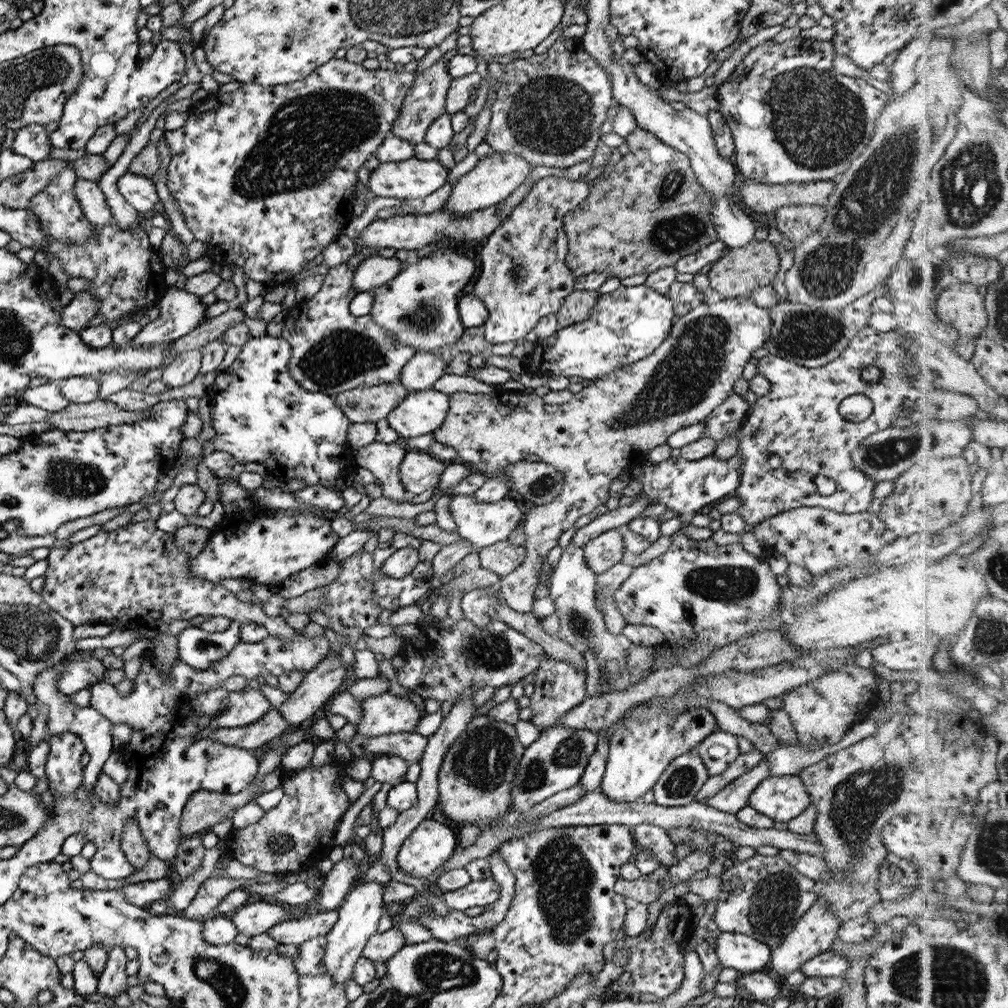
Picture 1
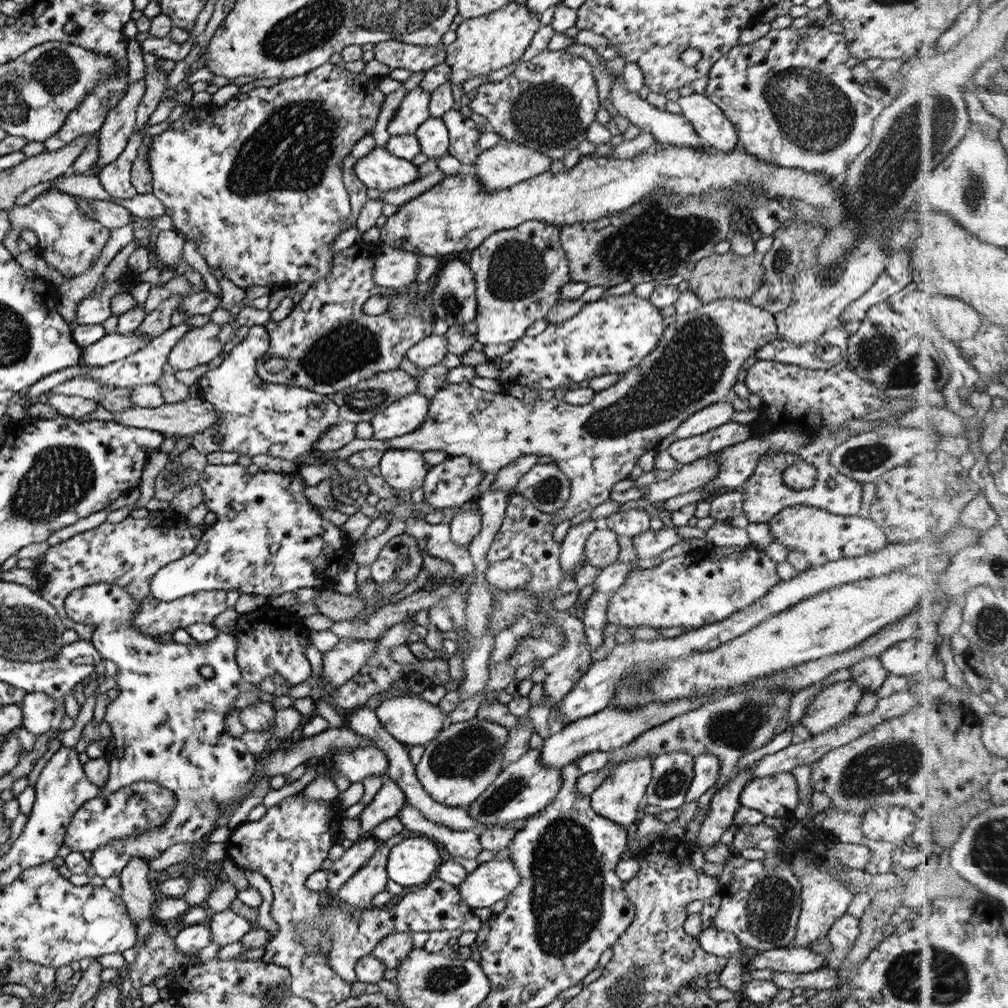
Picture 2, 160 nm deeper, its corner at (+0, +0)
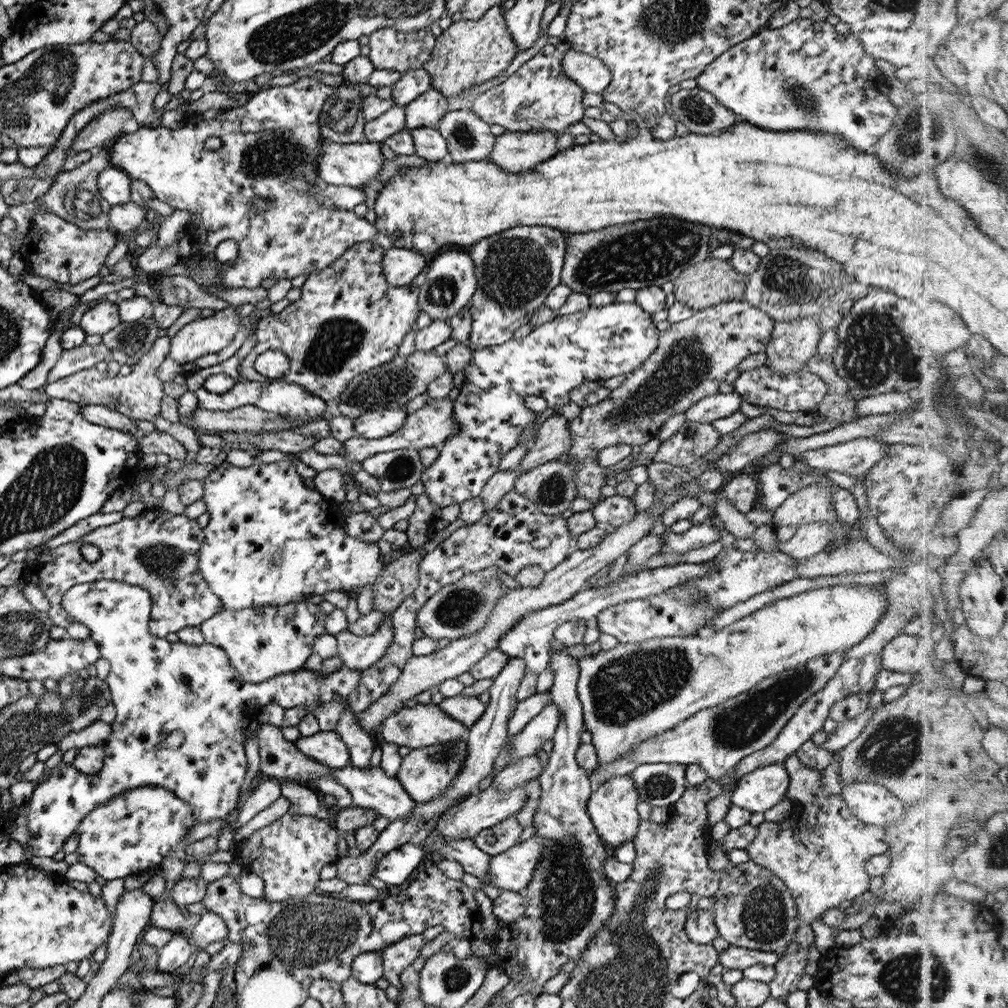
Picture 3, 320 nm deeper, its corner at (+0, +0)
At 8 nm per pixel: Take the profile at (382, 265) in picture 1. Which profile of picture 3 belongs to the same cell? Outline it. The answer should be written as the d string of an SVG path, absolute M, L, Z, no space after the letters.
M390 247L382 256L383 276L389 286L407 286L426 266L425 257L418 252Z

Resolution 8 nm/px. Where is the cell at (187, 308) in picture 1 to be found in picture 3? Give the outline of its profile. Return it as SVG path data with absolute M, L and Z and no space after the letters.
M101 343L93 346L81 344L75 348L62 350L57 361L49 370L45 382L49 384L74 372L94 368L94 364L100 360L110 360L110 350Z

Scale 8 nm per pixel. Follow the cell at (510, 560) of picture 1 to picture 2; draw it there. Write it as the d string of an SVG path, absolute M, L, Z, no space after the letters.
M505 559L488 566L486 580L497 589L521 589L530 582L531 571L521 562Z

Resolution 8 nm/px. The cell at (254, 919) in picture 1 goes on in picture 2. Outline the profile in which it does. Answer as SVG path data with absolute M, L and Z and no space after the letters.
M229 909L209 913L204 922L208 926L210 936L212 936L210 940L221 946L237 943L246 932L255 928L255 926L250 926L248 920L242 916L237 916Z

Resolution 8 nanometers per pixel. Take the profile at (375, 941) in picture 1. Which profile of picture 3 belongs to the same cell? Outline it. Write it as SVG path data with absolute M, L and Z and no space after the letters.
M421 933L412 934L378 952L381 956L382 978L389 985L400 987L399 975L419 957L419 951L425 941Z

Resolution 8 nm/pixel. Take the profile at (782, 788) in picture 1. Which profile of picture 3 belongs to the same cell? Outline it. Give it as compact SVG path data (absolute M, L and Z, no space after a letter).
M769 764L735 781L730 804L749 812L764 812L786 798L788 777L781 764Z

